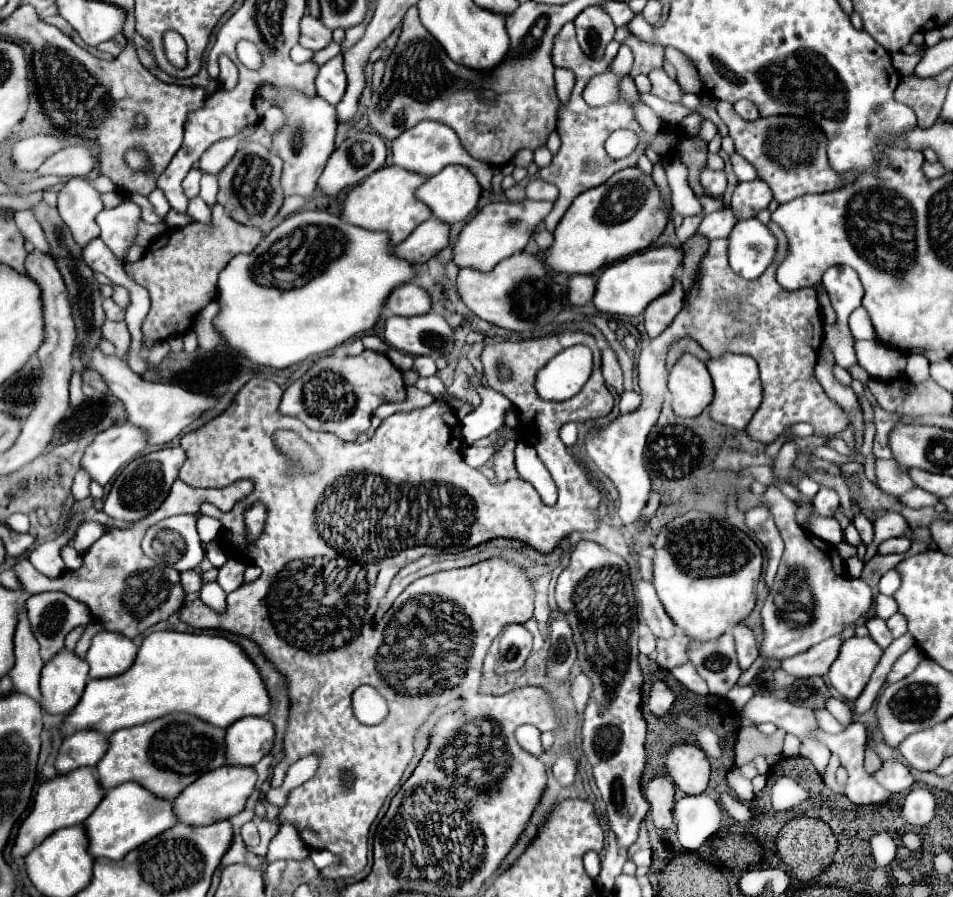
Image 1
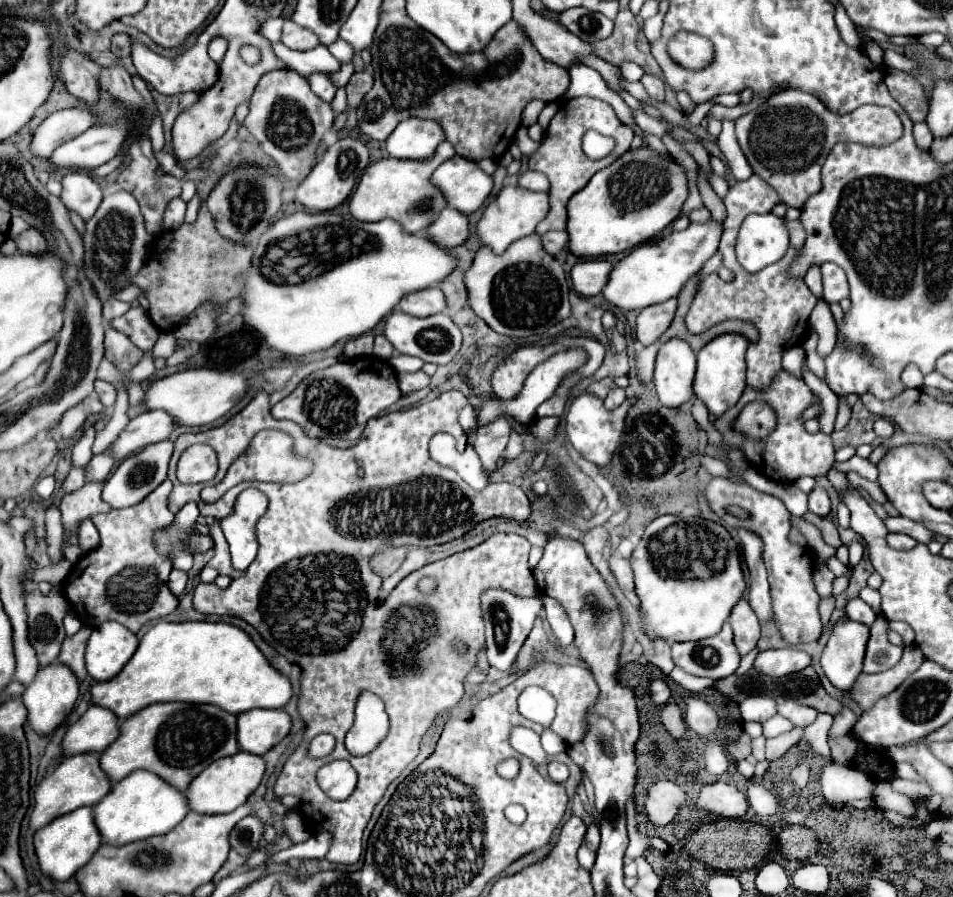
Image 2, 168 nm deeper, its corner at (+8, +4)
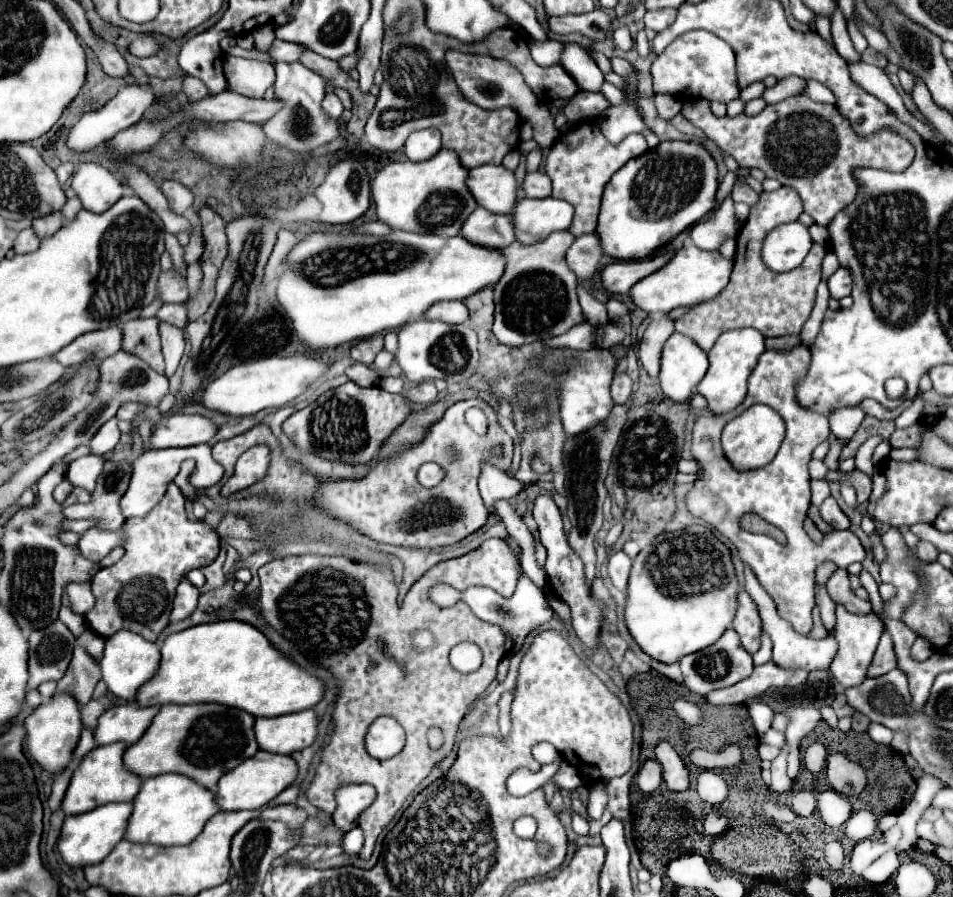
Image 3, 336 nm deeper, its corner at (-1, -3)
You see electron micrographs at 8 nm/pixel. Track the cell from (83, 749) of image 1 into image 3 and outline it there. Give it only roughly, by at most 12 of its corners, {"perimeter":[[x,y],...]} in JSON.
{"perimeter":[[134,702],[112,706],[98,718],[96,746],[134,744],[158,708]]}

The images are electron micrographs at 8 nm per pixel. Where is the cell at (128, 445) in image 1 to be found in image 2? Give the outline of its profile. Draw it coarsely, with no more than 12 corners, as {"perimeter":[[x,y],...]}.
{"perimeter":[[163,411],[133,417],[113,443],[117,463],[179,425]]}

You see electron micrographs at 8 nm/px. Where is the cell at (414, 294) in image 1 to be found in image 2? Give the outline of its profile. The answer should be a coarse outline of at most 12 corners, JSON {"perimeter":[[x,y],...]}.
{"perimeter":[[439,287],[403,297],[399,309],[417,317],[443,313],[447,307]]}

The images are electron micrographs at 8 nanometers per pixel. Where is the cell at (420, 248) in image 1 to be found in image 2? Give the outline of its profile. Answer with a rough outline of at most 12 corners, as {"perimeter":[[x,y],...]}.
{"perimeter":[[457,209],[443,213],[427,229],[441,247],[469,239],[469,217]]}

